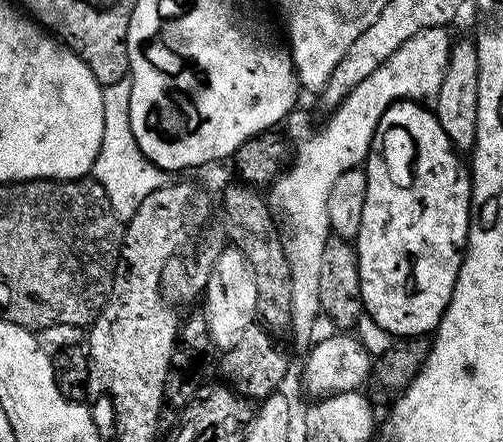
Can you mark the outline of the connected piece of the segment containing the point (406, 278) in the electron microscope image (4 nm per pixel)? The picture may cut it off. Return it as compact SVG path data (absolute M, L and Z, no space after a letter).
M400 101L390 103L381 117L371 142L371 150L367 152L365 170L367 173L367 188L365 189L365 209L361 209L361 229L355 236L355 252L361 273L361 297L363 298L364 312L369 316L370 322L380 326L392 337L423 337L434 332L443 320L443 311L449 305L455 282L459 276L459 266L463 264L463 253L467 245L467 230L471 224L471 176L468 168L461 160L460 152L445 137L445 129L437 121L434 110L427 111L422 102Z

